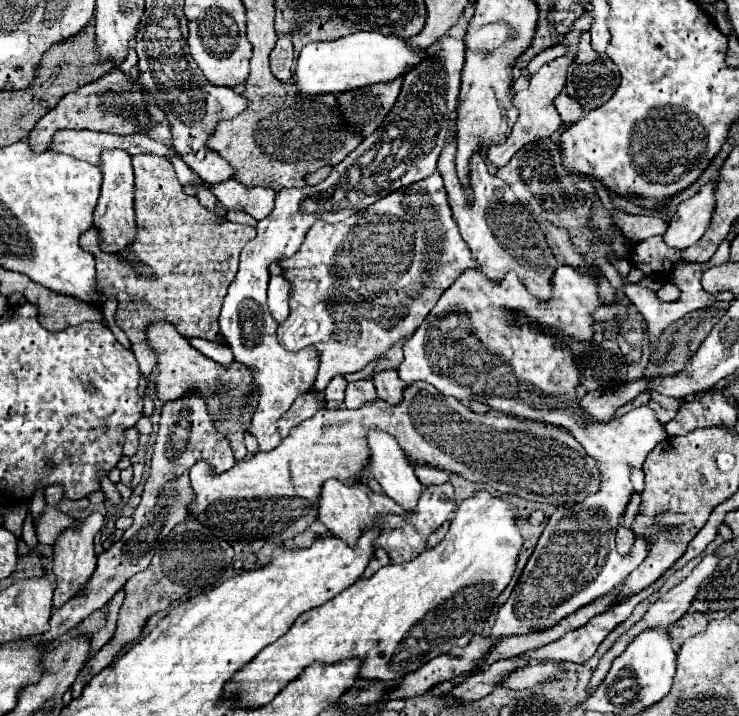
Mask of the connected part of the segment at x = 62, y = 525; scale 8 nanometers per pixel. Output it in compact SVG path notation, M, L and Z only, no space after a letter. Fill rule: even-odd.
M45 505L43 513L41 513L41 515L37 517L37 521L35 521L35 533L37 533L39 543L51 545L51 543L55 541L55 537L57 537L61 531L65 531L67 527L71 527L71 525L75 525L73 517L61 513L61 511L55 509L55 507Z

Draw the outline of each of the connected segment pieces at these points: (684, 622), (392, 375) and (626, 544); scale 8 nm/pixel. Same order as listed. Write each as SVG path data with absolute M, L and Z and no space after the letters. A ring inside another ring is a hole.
M685 613L677 623L673 623L673 627L671 627L671 639L677 645L681 645L685 639L689 639L689 637L705 631L707 623L709 623L709 619L703 613Z
M395 369L377 371L375 377L373 377L373 383L375 383L377 395L379 395L381 399L385 399L387 403L397 403L397 401L401 401L401 391L403 391L405 383L401 383L401 379L397 377L397 371L395 371Z
M619 527L619 529L617 529L617 551L619 551L621 555L627 555L627 553L629 553L633 541L635 541L635 537L633 537L631 529L627 529L627 527Z

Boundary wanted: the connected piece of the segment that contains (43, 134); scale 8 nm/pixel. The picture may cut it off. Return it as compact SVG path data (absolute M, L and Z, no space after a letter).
M109 71L101 79L77 89L75 93L69 93L53 111L41 117L29 135L29 145L33 151L43 153L51 143L53 131L57 129L91 129L117 135L141 133L151 125L151 119L145 111L145 99L141 93L143 89L139 81L129 79L123 71Z

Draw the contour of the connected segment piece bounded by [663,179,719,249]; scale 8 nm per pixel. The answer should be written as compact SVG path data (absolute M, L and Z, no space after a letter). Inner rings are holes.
M709 179L693 197L685 199L675 215L671 217L671 223L663 235L665 243L669 247L687 249L695 245L705 231L709 229L711 217L715 213L715 193L717 193L717 179Z

